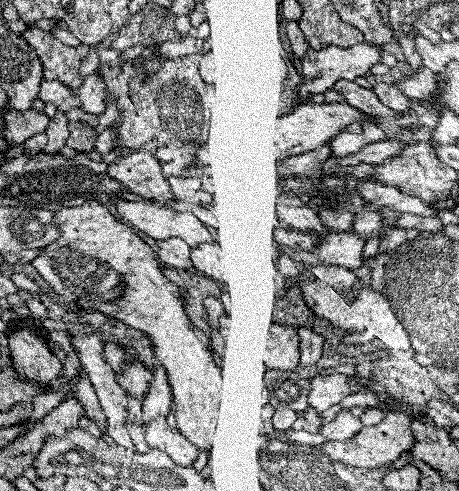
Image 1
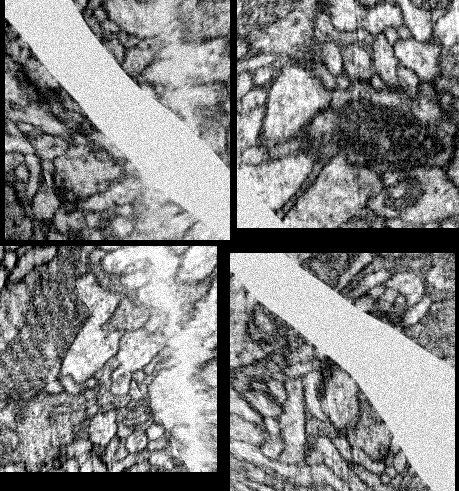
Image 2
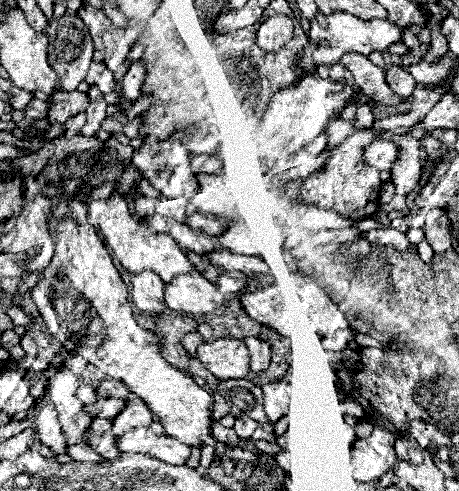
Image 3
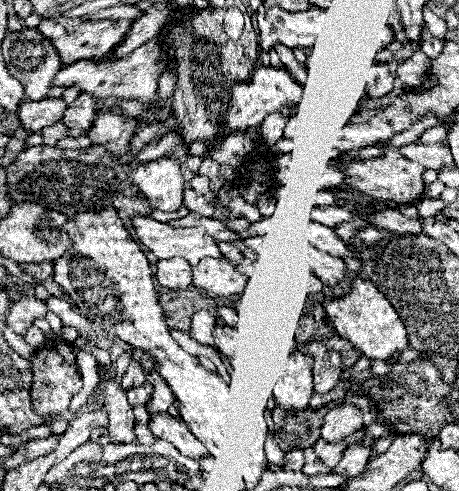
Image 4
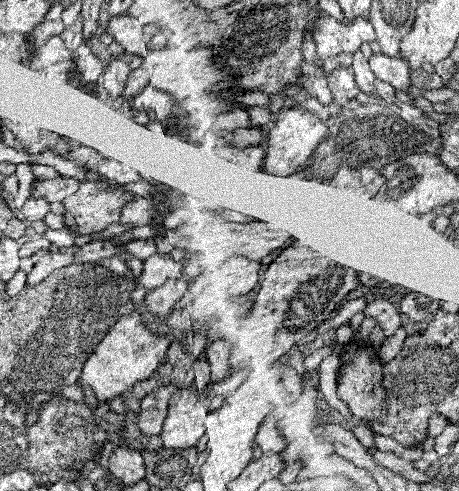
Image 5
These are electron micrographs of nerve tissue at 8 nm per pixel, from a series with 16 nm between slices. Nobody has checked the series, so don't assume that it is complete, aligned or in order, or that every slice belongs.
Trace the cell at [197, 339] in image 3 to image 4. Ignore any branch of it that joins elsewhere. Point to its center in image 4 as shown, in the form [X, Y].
[200, 330]

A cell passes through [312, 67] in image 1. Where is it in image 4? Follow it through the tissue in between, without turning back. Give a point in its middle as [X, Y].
[304, 30]

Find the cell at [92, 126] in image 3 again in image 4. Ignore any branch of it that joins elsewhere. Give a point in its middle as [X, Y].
[76, 120]

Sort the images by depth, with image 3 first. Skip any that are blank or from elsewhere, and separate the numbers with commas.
3, 1, 2, 5, 4

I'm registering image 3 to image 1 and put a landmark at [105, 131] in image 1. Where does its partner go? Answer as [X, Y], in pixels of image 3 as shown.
[138, 117]

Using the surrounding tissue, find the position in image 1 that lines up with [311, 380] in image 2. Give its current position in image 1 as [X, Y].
[63, 338]

